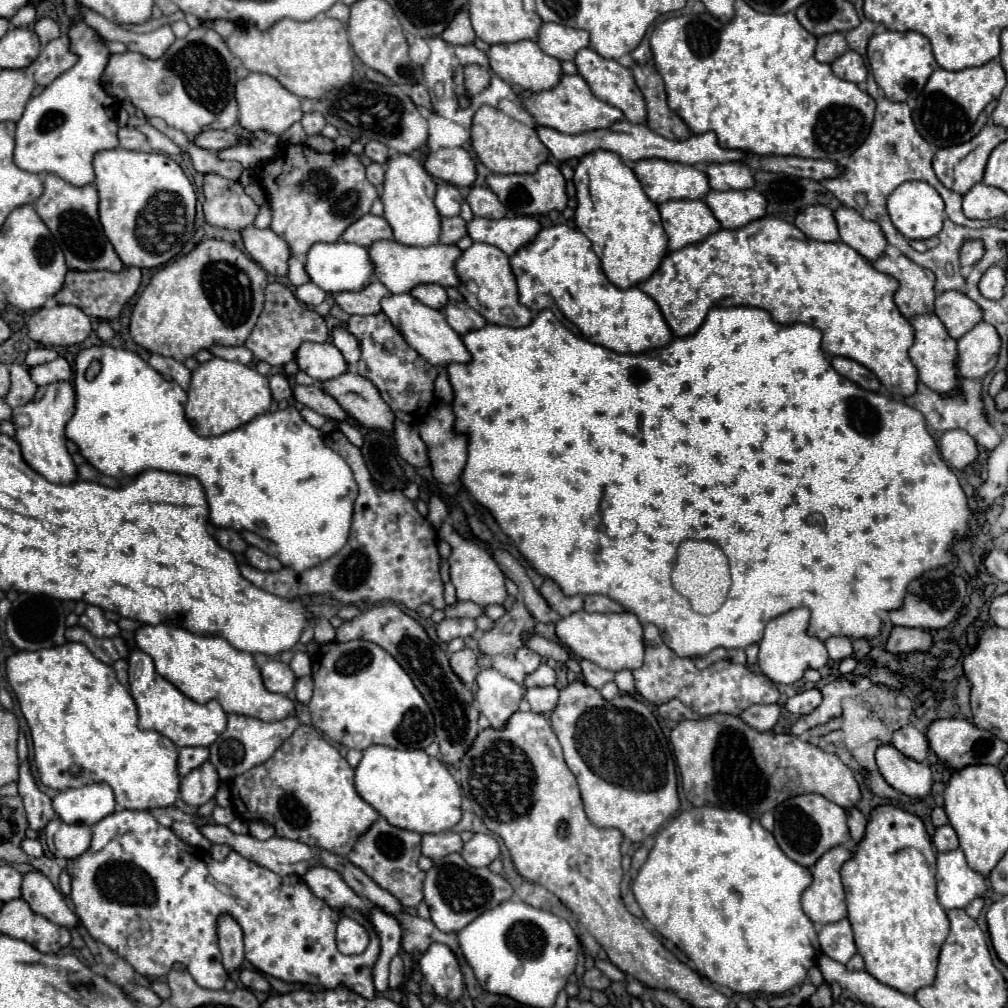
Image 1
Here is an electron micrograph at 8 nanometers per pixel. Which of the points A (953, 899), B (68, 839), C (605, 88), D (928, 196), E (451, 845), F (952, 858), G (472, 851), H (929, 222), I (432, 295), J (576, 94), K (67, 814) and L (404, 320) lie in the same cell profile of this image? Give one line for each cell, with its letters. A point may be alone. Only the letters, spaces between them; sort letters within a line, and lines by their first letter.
A F
B
C
D H
E
G
I
J
K
L

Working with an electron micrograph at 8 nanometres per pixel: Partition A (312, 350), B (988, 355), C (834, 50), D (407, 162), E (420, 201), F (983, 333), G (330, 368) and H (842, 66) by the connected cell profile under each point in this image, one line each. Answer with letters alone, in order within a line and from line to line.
A G
B F
C
D E
H

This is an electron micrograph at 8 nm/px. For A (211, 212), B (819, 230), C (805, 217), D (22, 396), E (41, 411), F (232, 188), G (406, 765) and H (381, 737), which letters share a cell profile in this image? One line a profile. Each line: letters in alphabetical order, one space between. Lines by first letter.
A F
B C
D
E
G
H

